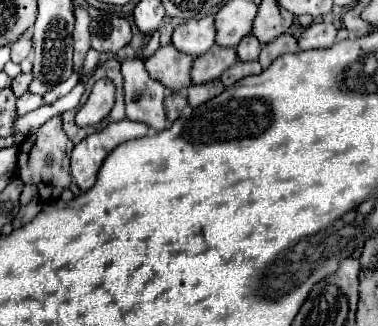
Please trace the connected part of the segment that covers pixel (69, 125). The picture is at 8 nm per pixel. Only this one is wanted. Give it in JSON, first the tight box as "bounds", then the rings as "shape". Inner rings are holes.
{"bounds":[61,108,97,144],"shape":[[[73,108],[73,110],[69,110],[69,112],[63,112],[63,114],[61,114],[61,120],[63,120],[63,130],[65,130],[65,134],[69,136],[69,140],[75,142],[75,144],[79,144],[87,134],[95,132],[97,126],[79,128],[79,126],[75,124],[75,112],[77,112],[77,108]]]}

